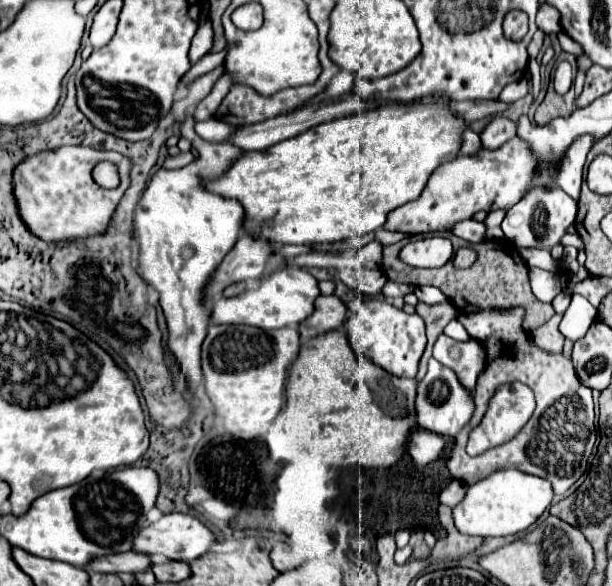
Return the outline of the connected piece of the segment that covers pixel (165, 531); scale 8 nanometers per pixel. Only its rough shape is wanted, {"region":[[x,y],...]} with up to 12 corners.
{"region":[[169,513],[139,529],[133,551],[175,561],[207,553],[213,533]]}

